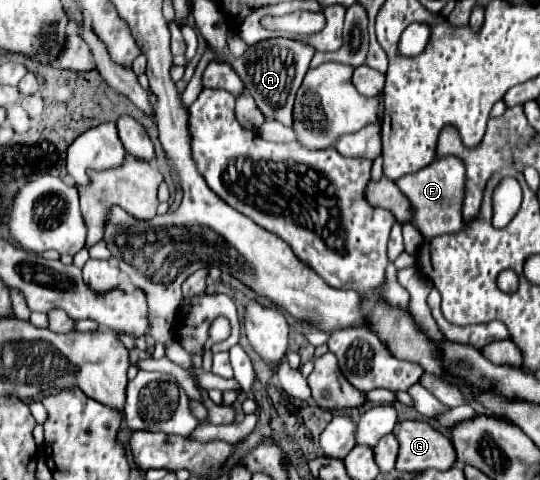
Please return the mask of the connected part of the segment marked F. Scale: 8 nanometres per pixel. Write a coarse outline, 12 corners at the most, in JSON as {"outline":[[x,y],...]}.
{"outline":[[439,157],[397,179],[423,237],[463,225],[465,163]]}

